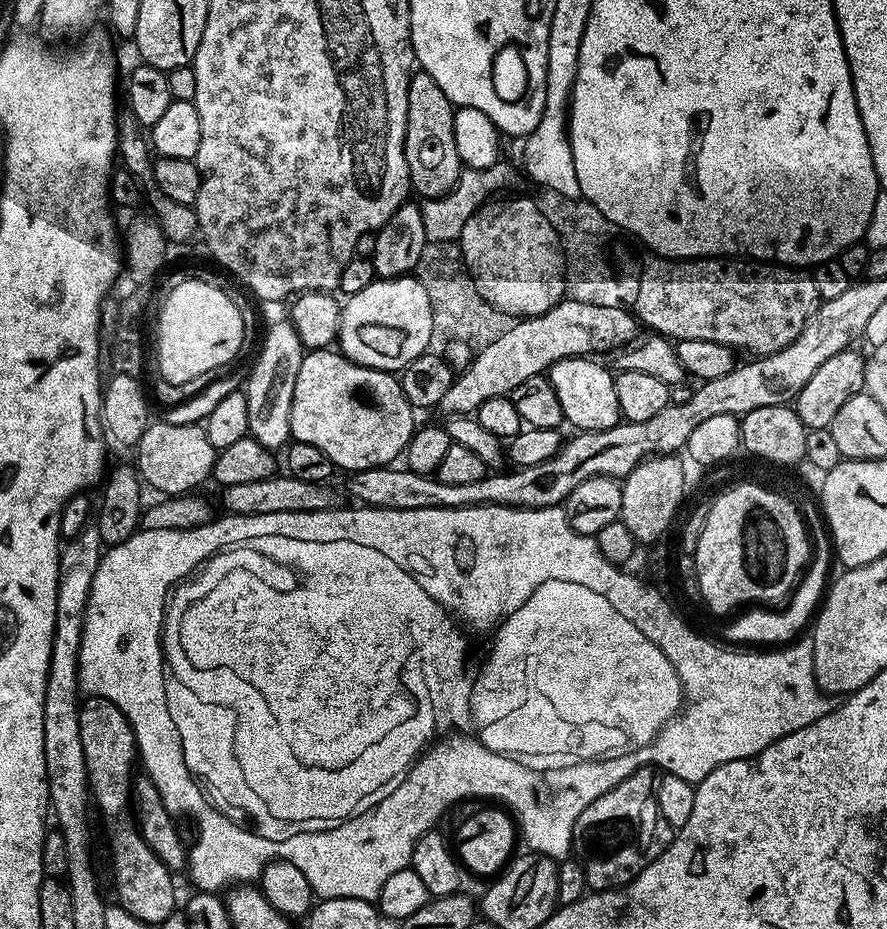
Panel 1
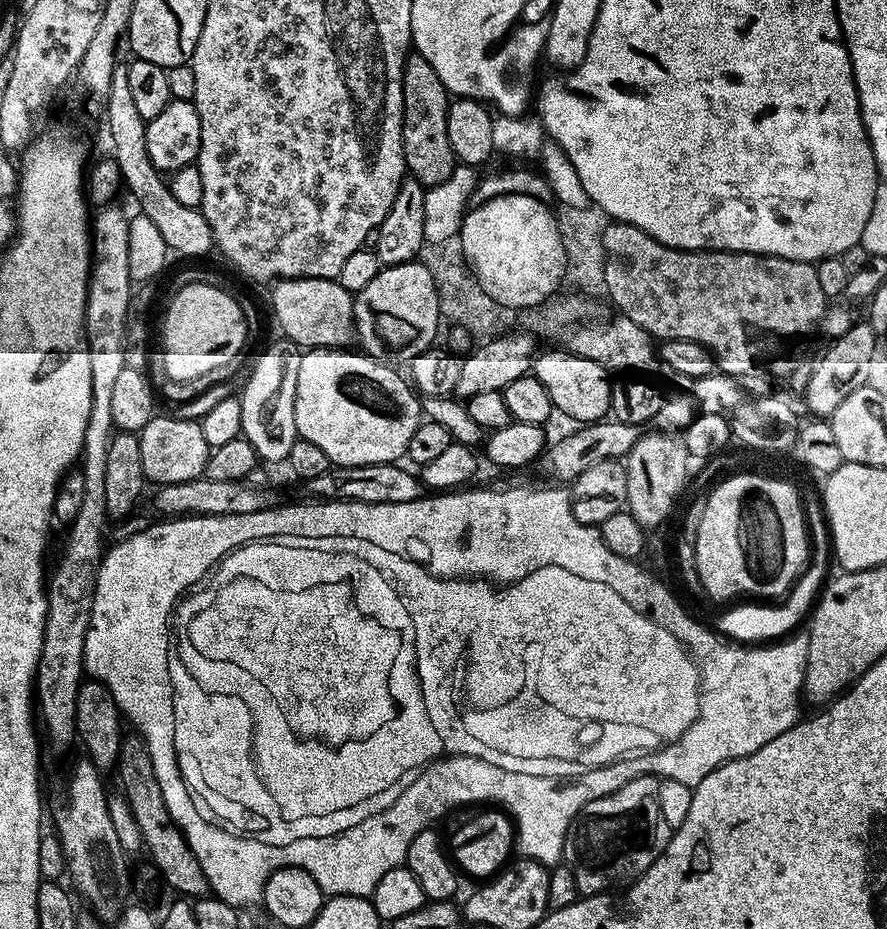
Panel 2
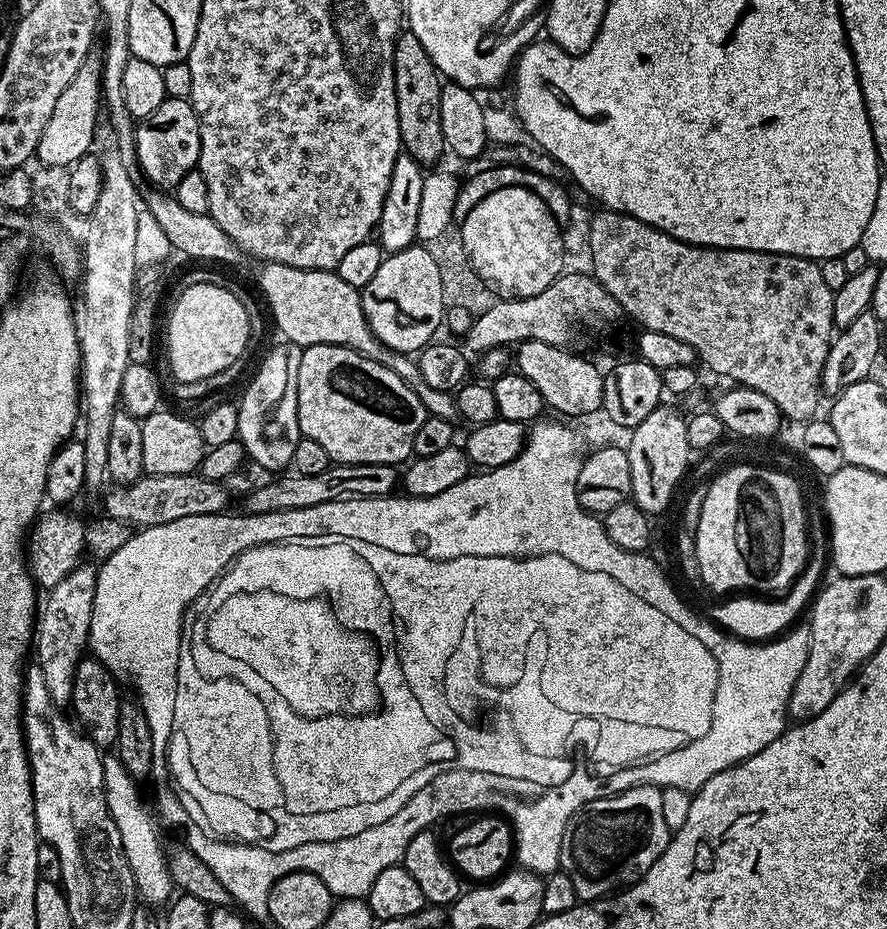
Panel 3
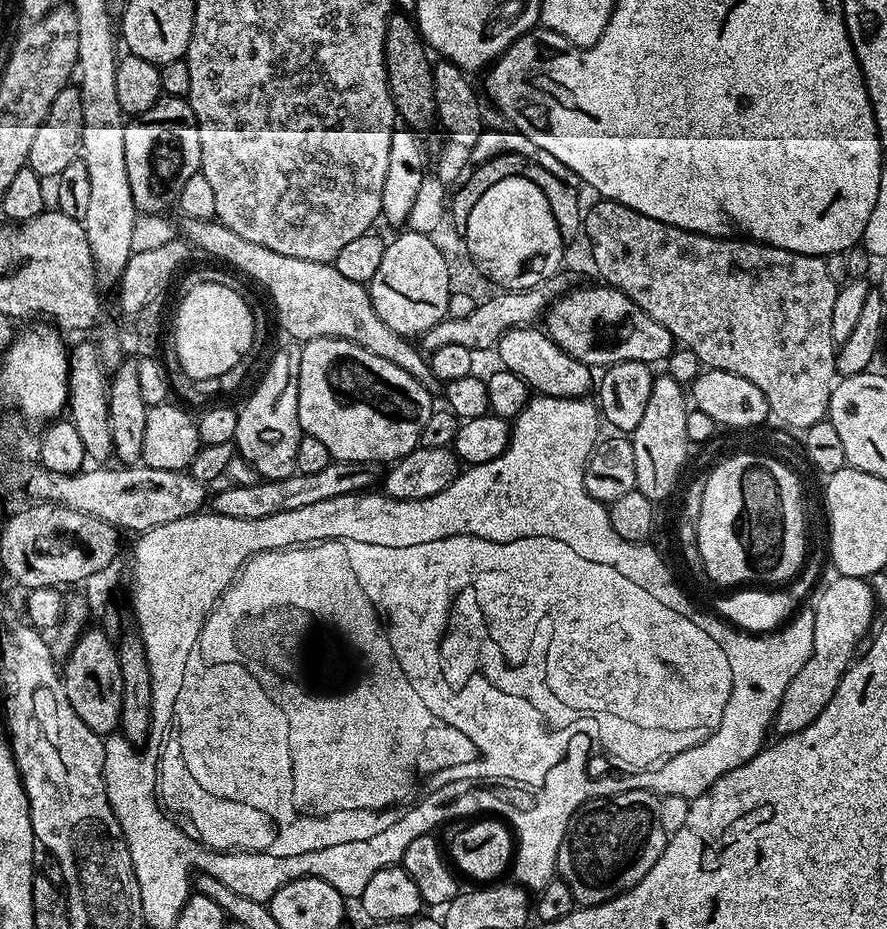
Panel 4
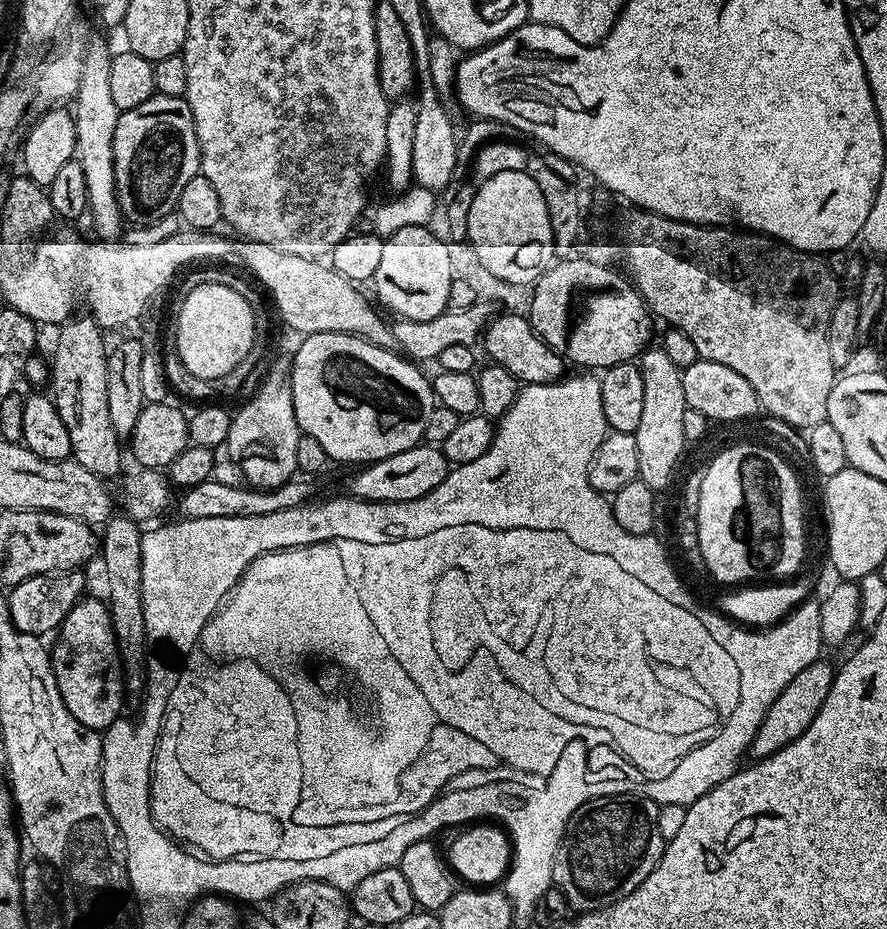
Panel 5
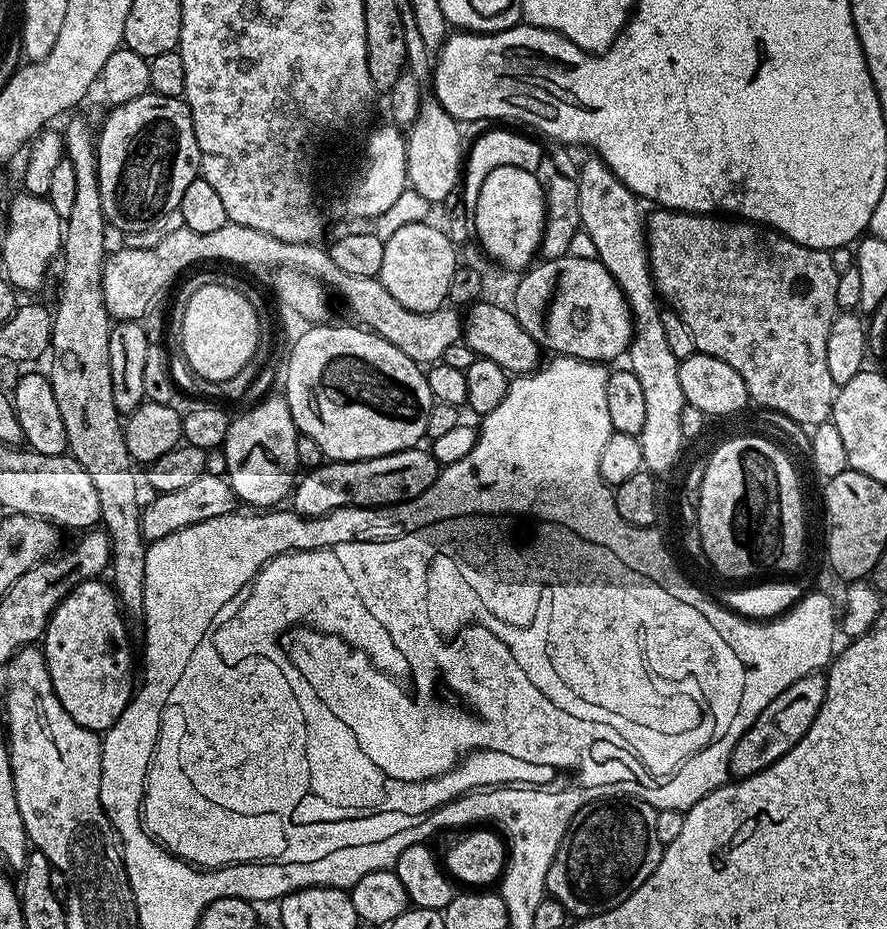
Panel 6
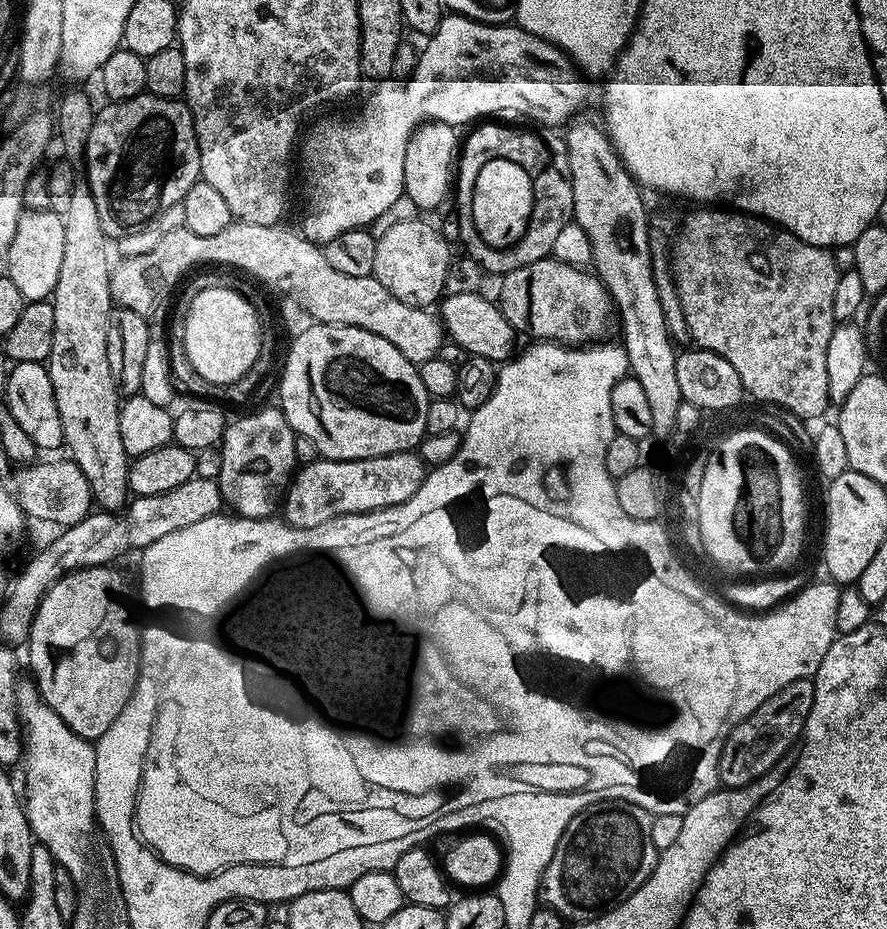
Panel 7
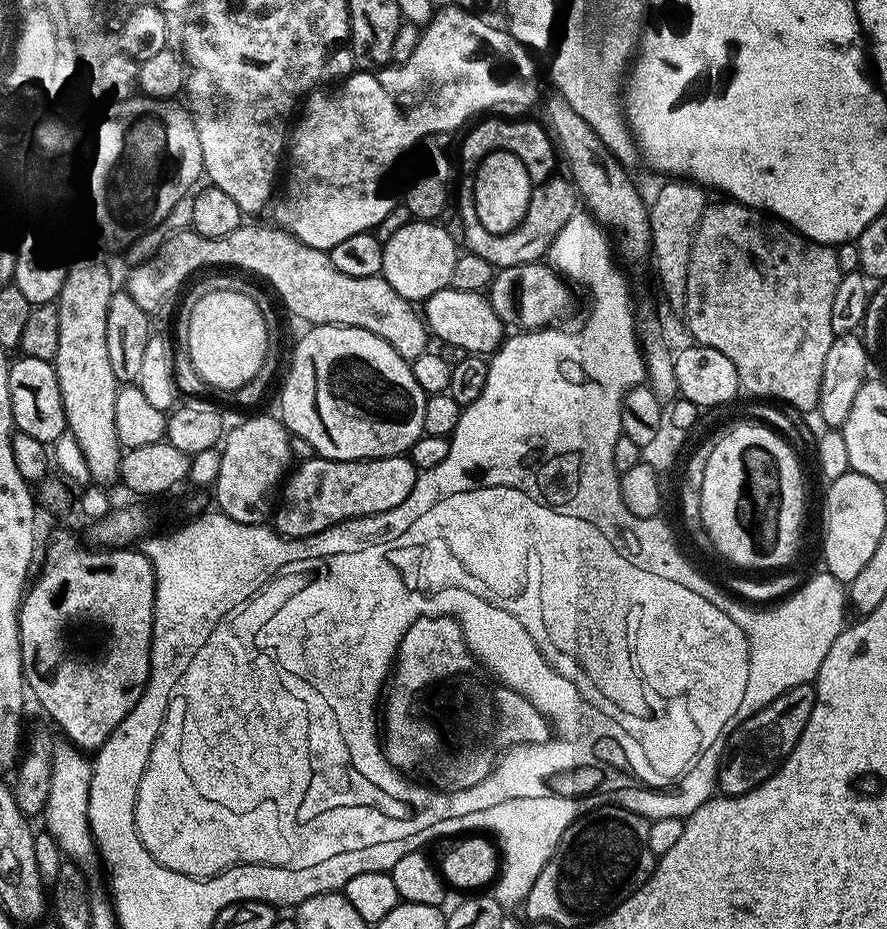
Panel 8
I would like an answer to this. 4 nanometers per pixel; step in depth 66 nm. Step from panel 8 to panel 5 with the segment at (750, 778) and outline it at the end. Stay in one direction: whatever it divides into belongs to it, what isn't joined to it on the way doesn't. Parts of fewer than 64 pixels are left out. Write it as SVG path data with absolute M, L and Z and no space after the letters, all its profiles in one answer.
M821 658L815 660L810 666L806 666L806 670L799 672L766 710L750 745L751 755L753 752L756 760L765 760L767 756L782 750L790 742L794 742L794 738L803 734L806 726L810 726L810 722L814 722L822 702L826 702L826 694L830 694L834 675L833 665L828 665L826 660Z

